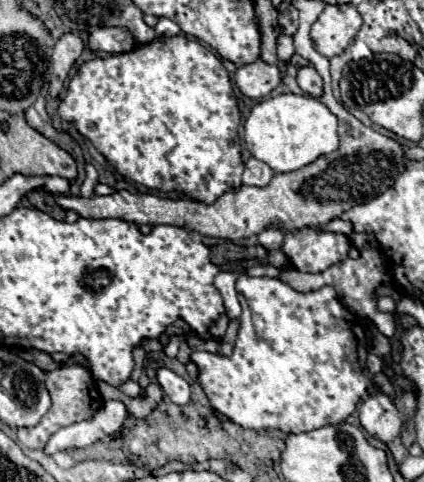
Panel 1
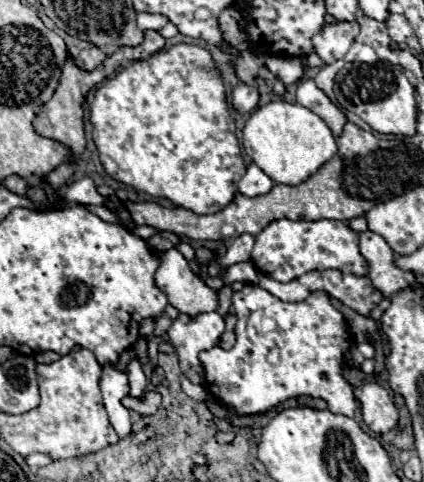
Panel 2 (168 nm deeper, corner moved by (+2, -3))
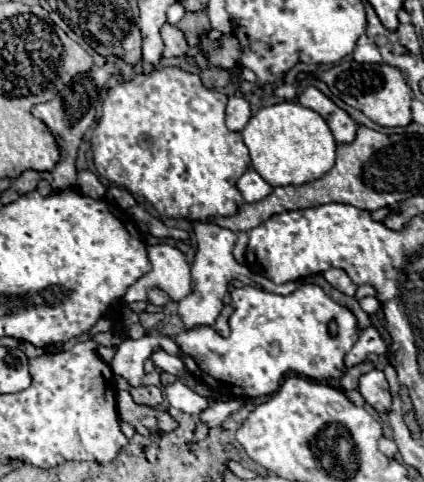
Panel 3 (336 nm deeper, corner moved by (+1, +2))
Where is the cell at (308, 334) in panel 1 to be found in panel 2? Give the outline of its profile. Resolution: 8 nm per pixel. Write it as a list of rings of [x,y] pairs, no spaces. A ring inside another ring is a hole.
[[[247,283],[243,289],[233,293],[233,307],[237,315],[237,341],[233,349],[225,351],[221,347],[213,347],[211,351],[199,353],[199,361],[205,369],[205,389],[209,389],[231,413],[261,415],[285,403],[287,399],[307,395],[313,399],[323,399],[331,413],[353,417],[357,401],[353,397],[353,387],[343,377],[345,355],[351,349],[353,339],[343,315],[331,305],[327,293],[315,291],[301,303],[287,303],[259,285]]]

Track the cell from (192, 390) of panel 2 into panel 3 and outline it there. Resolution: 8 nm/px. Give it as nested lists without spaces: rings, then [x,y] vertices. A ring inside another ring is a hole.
[[[154,346],[152,354],[150,354],[150,360],[156,368],[168,372],[168,374],[174,374],[174,376],[184,376],[186,370],[184,370],[184,364],[178,356],[172,356],[168,352],[164,352],[160,346]]]

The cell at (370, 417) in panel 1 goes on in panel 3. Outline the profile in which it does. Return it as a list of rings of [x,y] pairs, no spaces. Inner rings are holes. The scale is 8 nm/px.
[[[370,370],[366,374],[360,376],[360,384],[358,384],[360,394],[364,396],[364,400],[376,410],[376,412],[384,412],[390,410],[392,404],[392,396],[388,392],[388,382],[382,370]]]

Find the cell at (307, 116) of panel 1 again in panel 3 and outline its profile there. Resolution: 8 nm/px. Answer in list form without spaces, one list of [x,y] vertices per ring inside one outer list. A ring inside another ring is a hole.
[[[280,102],[262,108],[242,130],[244,144],[250,150],[252,168],[270,186],[298,186],[318,180],[334,166],[336,140],[320,114],[298,102]]]

